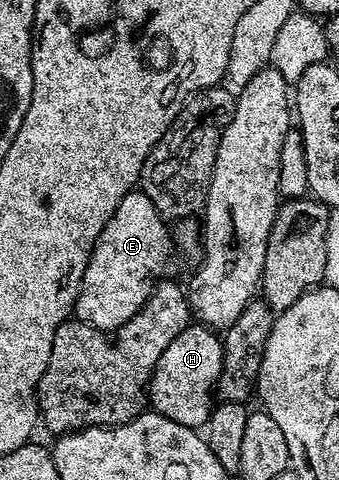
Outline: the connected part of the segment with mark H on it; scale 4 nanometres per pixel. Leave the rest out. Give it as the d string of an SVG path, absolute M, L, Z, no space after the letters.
M191 324L179 332L179 336L167 344L167 352L159 356L159 364L155 364L155 372L149 381L147 402L152 413L167 416L167 420L175 420L175 424L204 427L215 402L223 356L221 344L222 339L208 326Z

